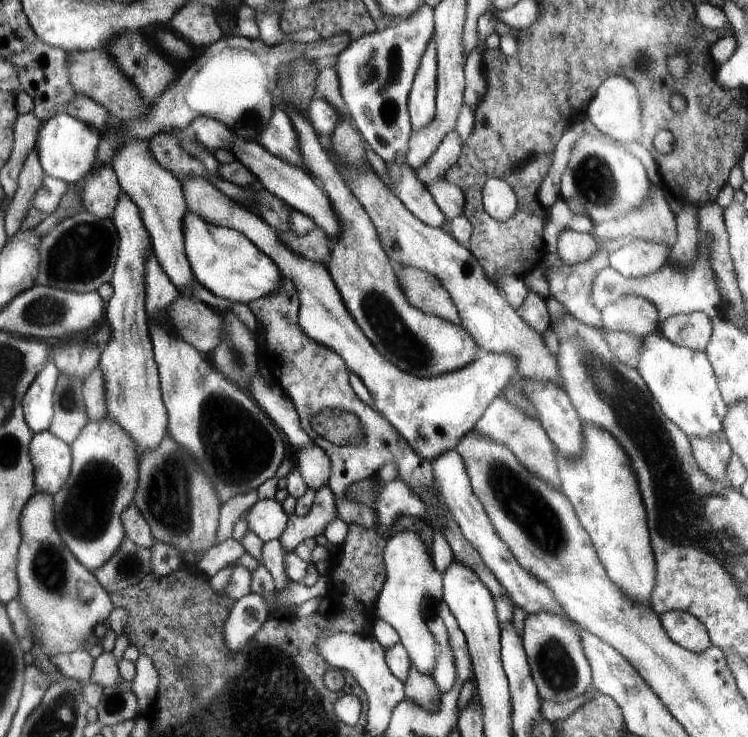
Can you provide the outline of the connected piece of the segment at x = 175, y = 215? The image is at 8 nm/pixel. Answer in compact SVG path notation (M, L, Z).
M149 141L122 145L113 158L112 167L122 192L133 199L141 210L141 217L150 234L152 256L161 263L162 270L169 275L182 296L195 298L189 290L195 279L185 253L183 218L188 208L181 182L158 164L151 153Z

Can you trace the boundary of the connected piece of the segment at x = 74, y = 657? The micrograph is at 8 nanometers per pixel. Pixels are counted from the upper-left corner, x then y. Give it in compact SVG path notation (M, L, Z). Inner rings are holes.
M83 647L72 653L56 653L49 659L64 677L82 684L90 682L95 659Z

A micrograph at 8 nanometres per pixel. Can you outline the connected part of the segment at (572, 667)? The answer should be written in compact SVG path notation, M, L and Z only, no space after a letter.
M556 613L526 615L521 635L542 701L565 703L592 686L591 666L585 657L579 630L568 616Z

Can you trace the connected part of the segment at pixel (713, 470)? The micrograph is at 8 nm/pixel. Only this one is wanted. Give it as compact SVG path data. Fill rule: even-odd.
M720 431L709 437L692 437L689 438L689 442L701 469L710 478L730 486L729 480L726 479L726 469L732 456L732 447L725 434Z

